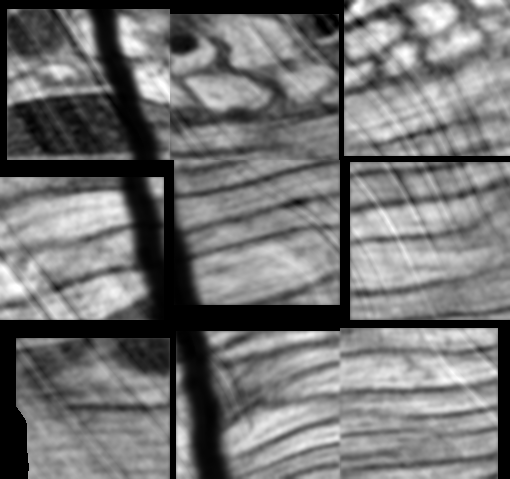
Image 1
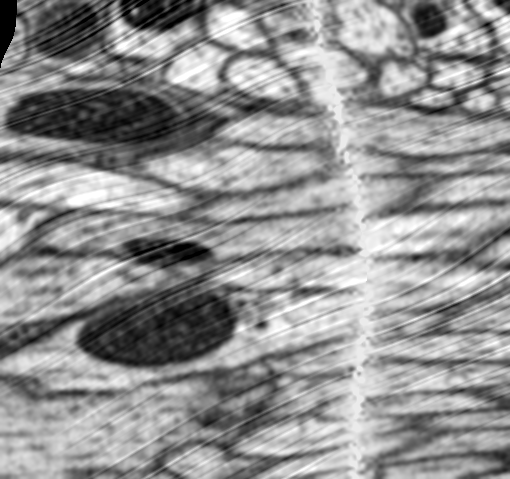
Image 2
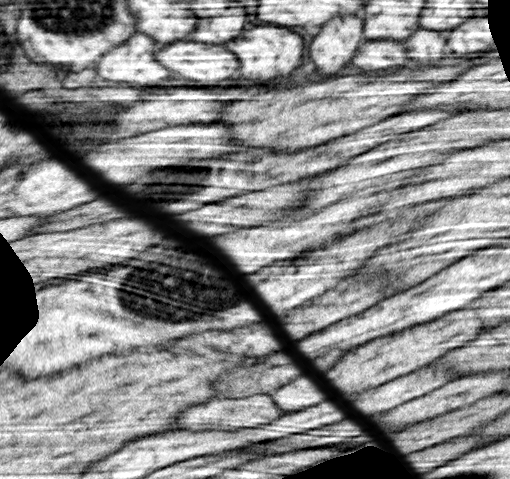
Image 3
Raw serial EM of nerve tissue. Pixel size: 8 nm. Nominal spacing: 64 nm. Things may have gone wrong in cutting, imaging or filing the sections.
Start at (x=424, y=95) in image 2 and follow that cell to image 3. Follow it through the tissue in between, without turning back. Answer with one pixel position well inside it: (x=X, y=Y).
(x=387, y=56)

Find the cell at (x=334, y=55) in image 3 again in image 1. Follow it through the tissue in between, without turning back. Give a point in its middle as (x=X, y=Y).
(x=304, y=82)

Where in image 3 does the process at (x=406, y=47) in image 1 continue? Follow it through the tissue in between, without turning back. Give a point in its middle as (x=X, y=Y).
(x=427, y=47)

